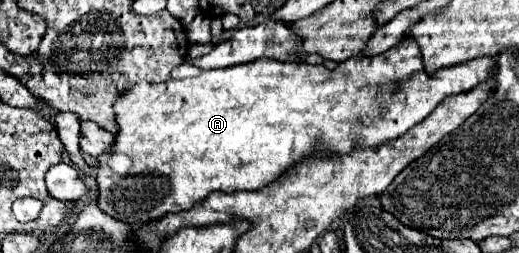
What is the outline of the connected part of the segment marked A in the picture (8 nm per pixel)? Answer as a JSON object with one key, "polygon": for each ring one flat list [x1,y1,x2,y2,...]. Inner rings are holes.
{"polygon":[[403,38,395,48,379,56,355,56,341,62,335,70,307,62,261,58,223,70,207,70,195,78,169,80,163,84,139,82,119,94,113,104,119,134,115,134,113,148,97,158,97,206,121,222,143,224,159,220,165,214,189,210,211,192,261,190,307,156,347,154,355,144,377,146,399,138,419,124,443,96,461,94,485,82,493,64,493,58,477,58,437,70,429,76,423,70,419,46]]}

